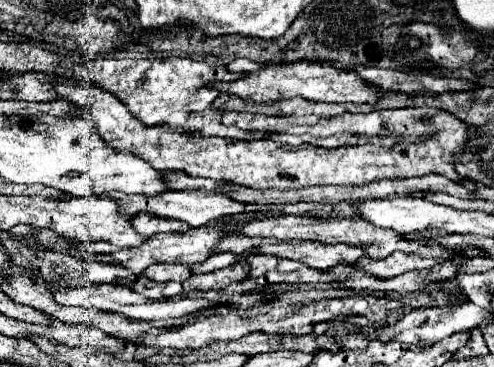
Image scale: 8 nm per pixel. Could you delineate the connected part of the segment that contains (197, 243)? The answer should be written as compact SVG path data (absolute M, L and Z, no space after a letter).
M210 222L206 226L198 226L198 228L190 228L188 232L172 232L172 234L156 234L152 238L148 238L146 242L142 242L142 246L136 248L118 248L106 242L86 242L80 244L82 250L86 250L88 254L112 254L122 266L130 268L134 274L144 272L148 266L156 264L156 262L182 262L182 264L196 264L196 262L204 262L210 254L214 244L226 234L220 232L222 222Z

